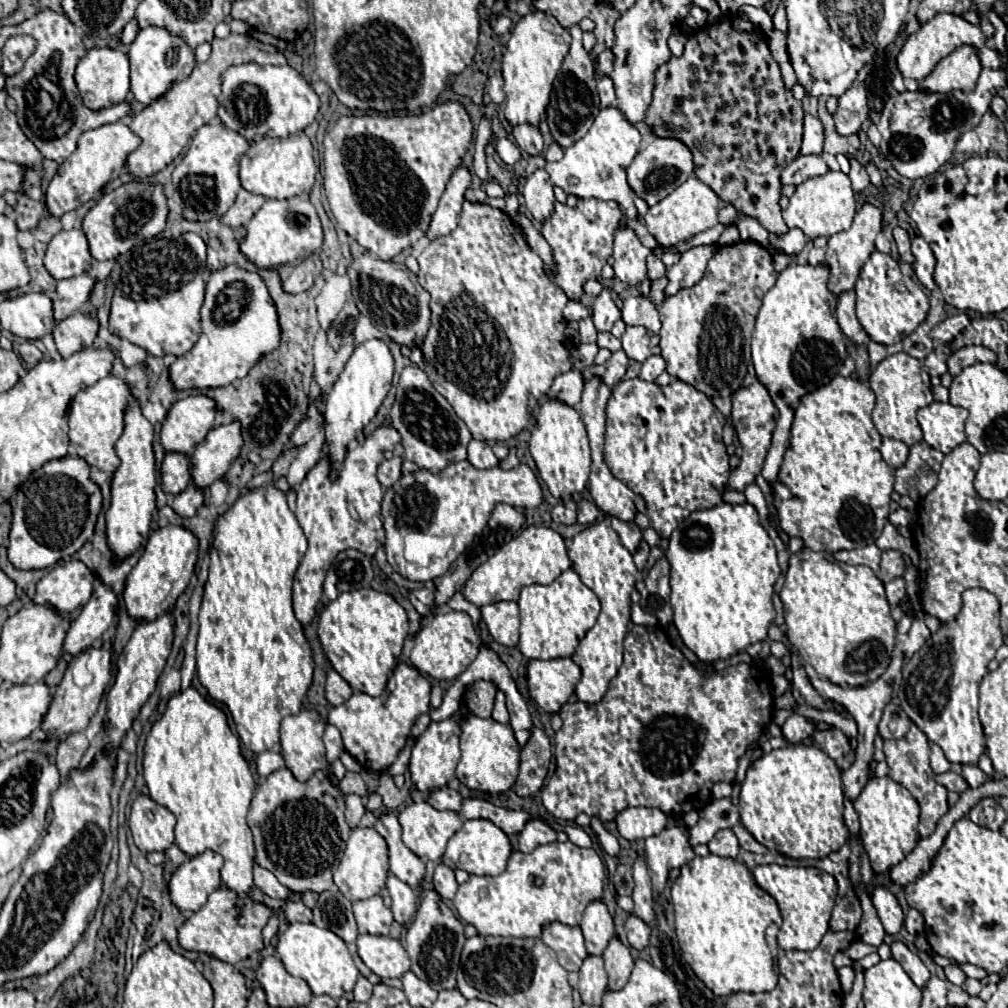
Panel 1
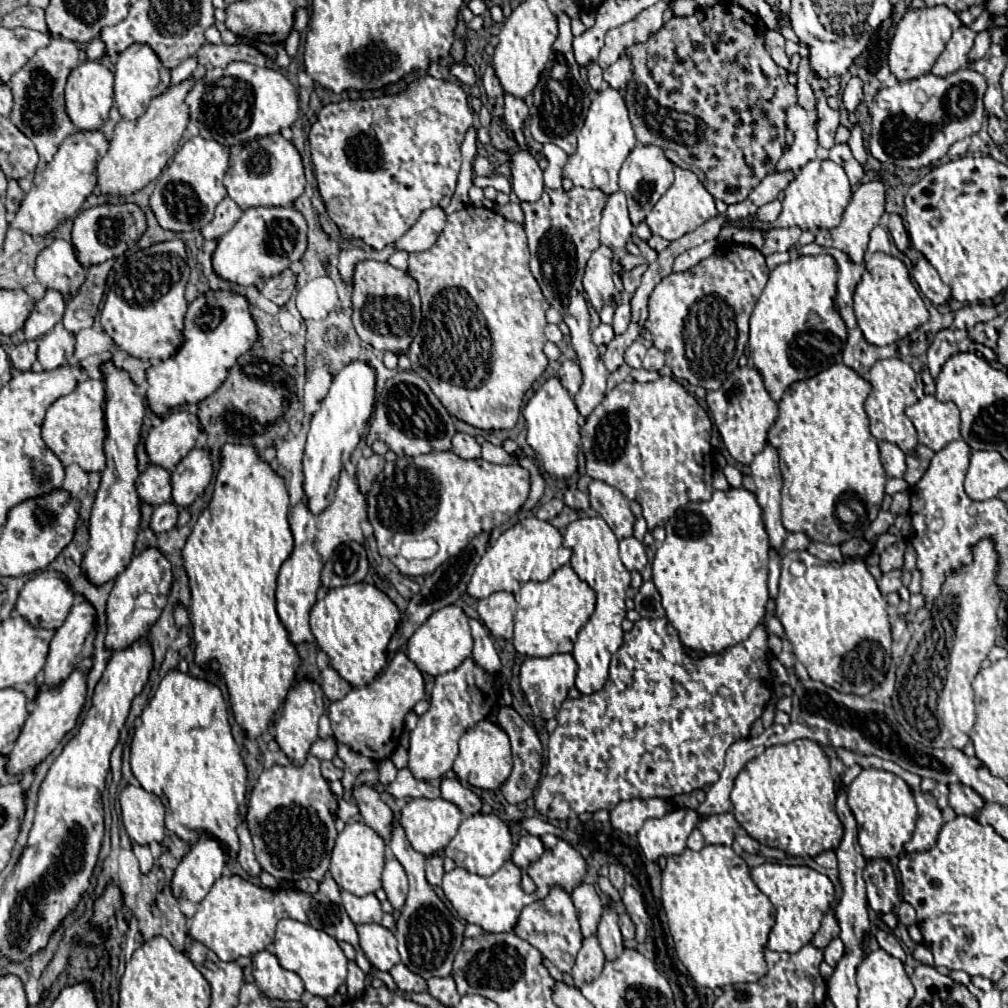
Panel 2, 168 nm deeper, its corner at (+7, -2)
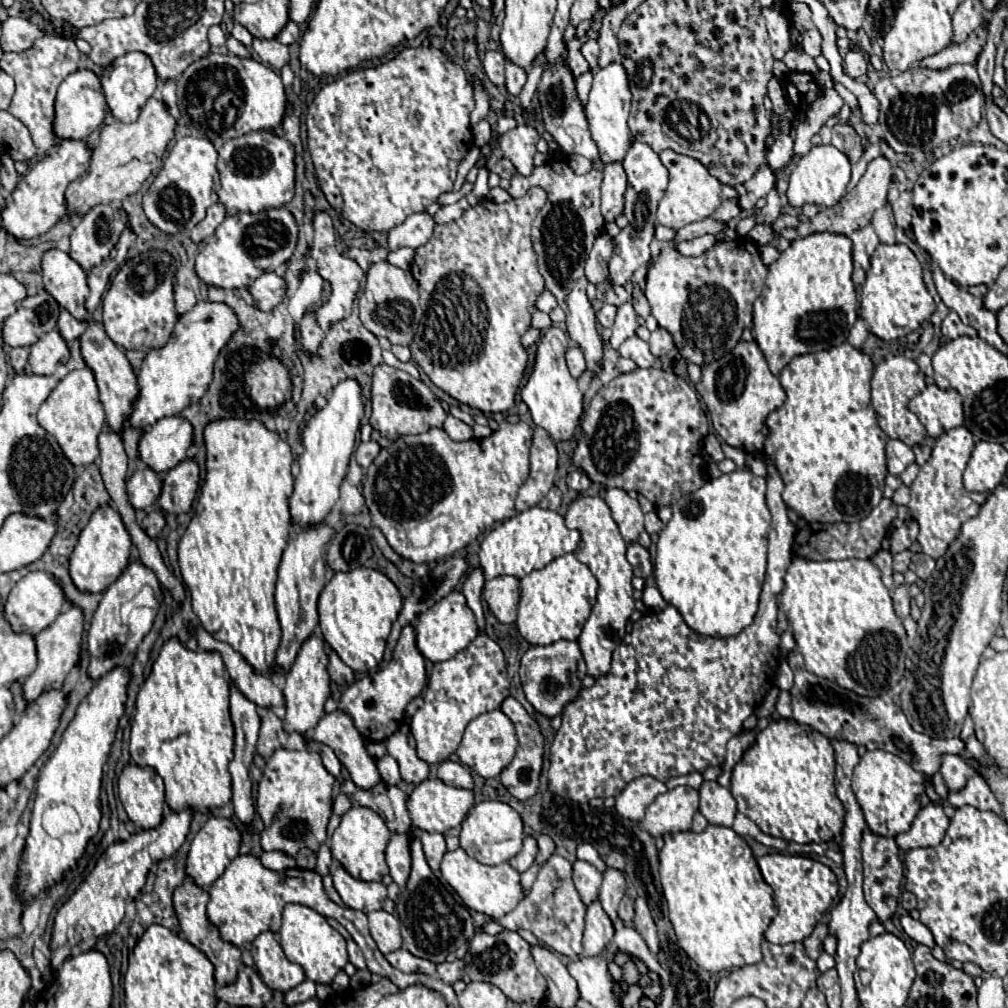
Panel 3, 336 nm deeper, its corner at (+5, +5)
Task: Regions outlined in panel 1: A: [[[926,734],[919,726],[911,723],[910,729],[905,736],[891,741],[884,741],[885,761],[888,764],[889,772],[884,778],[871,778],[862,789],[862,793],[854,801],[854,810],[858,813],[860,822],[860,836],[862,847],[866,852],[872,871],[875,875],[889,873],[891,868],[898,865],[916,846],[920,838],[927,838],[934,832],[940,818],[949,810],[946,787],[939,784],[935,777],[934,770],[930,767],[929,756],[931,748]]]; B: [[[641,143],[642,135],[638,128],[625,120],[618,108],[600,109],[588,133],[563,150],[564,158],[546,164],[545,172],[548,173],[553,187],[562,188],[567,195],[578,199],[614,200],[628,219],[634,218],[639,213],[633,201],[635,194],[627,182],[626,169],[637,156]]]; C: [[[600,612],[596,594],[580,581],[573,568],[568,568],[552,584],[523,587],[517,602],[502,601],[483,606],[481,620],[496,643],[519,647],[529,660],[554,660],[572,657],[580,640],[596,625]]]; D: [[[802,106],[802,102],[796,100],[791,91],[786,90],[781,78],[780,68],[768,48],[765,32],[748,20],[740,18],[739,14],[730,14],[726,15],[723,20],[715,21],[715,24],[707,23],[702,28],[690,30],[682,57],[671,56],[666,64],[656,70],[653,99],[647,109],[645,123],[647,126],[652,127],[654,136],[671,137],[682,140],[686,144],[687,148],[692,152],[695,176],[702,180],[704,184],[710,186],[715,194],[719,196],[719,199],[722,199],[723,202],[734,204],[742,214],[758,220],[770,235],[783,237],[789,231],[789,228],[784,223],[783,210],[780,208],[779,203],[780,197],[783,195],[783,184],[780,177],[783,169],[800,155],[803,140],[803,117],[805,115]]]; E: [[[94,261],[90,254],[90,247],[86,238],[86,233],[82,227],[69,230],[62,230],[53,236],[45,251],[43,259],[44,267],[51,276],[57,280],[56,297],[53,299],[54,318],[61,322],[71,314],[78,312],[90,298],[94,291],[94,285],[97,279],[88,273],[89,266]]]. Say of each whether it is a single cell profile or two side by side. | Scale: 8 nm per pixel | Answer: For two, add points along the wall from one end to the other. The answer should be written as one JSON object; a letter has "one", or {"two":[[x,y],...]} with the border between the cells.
{"A":{"two":[[887,776],[899,783],[917,803],[919,808],[917,831],[920,837]]},"B":"one","C":{"two":[[517,602],[519,618],[518,646]]},"D":"one","E":{"two":[[87,271],[72,276],[57,281]]}}

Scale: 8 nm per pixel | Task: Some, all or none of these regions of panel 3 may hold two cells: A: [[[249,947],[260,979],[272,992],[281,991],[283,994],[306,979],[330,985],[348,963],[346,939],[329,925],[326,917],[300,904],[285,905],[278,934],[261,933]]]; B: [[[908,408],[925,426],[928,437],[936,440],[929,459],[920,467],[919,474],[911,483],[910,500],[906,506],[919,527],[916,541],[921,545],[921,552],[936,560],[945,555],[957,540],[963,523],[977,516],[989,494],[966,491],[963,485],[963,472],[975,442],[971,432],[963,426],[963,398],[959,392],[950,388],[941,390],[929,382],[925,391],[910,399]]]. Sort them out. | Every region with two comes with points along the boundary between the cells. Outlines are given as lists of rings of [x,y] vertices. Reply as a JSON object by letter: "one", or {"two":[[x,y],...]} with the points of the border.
{"A":{"two":[[277,935],[277,942],[284,954],[301,968],[306,978]]},"B":{"two":[[962,426],[955,426],[952,429],[946,430],[935,439]]}}

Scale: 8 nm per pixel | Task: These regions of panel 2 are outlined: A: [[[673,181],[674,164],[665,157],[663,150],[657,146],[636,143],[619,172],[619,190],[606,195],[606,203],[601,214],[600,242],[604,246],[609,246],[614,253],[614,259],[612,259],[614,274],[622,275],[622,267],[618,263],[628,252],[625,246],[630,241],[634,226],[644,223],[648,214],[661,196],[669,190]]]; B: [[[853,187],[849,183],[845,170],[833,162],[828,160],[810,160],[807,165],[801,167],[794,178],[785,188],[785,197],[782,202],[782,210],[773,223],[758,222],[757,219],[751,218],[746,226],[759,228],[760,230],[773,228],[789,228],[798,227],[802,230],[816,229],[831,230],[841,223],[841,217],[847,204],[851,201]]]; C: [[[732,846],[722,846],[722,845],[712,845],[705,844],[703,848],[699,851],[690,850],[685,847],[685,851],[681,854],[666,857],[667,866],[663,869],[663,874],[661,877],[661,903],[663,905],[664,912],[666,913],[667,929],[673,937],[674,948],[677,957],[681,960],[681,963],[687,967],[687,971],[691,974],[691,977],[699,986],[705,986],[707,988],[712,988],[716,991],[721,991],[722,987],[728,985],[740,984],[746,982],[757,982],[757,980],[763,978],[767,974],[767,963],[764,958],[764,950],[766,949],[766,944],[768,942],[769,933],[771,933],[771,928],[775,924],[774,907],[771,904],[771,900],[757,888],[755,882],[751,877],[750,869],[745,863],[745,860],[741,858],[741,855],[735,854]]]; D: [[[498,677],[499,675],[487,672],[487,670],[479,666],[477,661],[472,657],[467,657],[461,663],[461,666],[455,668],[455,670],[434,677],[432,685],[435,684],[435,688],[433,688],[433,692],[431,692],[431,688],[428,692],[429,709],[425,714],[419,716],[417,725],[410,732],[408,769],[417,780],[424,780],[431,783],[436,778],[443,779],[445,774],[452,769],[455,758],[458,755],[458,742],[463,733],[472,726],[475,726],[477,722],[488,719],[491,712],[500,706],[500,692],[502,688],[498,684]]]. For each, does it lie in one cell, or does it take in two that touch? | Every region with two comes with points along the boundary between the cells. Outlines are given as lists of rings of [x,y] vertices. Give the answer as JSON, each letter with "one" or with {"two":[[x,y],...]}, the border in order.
{"A":{"two":[[619,189],[624,194],[627,212],[633,227]]},"B":"one","C":"one","D":"one"}

